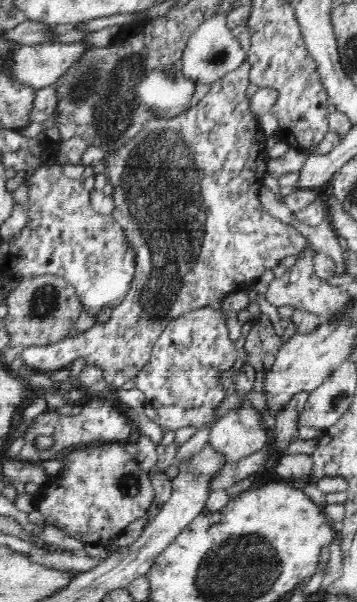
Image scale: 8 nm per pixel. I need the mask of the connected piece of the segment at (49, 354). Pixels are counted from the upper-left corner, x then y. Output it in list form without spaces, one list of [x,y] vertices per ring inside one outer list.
[[[245,63],[240,65],[234,71],[228,72],[222,79],[211,83],[208,93],[197,103],[197,106],[189,107],[187,110],[175,117],[163,117],[160,119],[149,120],[134,139],[116,149],[114,153],[106,154],[106,175],[114,187],[112,194],[114,200],[114,209],[111,216],[120,224],[123,232],[126,234],[127,242],[136,252],[135,274],[132,281],[132,289],[128,291],[126,297],[111,311],[111,317],[104,324],[94,324],[90,329],[84,332],[75,332],[70,336],[62,338],[56,343],[45,346],[27,347],[21,351],[21,358],[26,370],[36,369],[45,373],[58,371],[59,369],[70,366],[75,359],[86,360],[86,366],[93,365],[103,371],[103,380],[112,388],[121,388],[126,381],[130,381],[139,374],[139,371],[148,363],[154,344],[158,341],[164,328],[172,319],[181,316],[183,313],[192,311],[212,304],[216,299],[222,299],[229,294],[244,291],[248,286],[254,286],[256,281],[262,276],[266,269],[271,269],[282,262],[288,255],[303,255],[308,247],[308,239],[304,237],[290,224],[283,223],[281,220],[274,219],[268,212],[265,212],[258,192],[262,187],[264,177],[267,172],[267,151],[264,143],[265,137],[258,121],[253,118],[249,111],[249,99],[246,98],[246,89],[249,84],[250,65]]]

